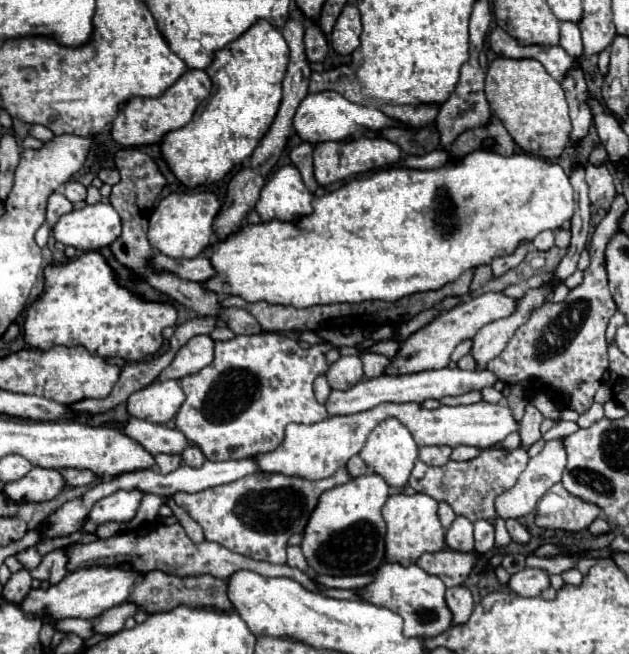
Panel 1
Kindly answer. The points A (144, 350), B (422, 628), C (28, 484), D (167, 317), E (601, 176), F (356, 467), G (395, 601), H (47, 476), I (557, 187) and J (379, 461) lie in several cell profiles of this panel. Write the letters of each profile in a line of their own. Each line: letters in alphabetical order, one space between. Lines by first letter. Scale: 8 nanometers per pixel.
A D
B G
C H
E
F
I
J

